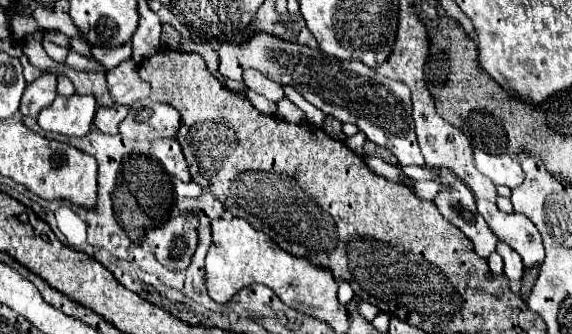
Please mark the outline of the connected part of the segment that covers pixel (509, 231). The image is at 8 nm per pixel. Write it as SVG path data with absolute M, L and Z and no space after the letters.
M476 198L477 209L498 241L510 245L524 261L524 267L542 263L544 245L536 225L522 213L504 213L494 203Z

